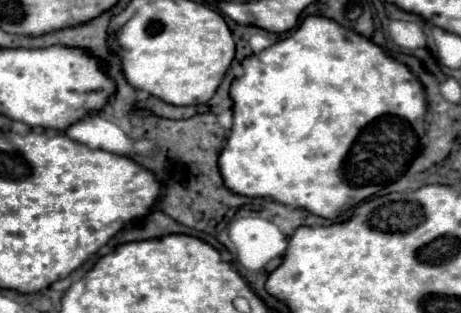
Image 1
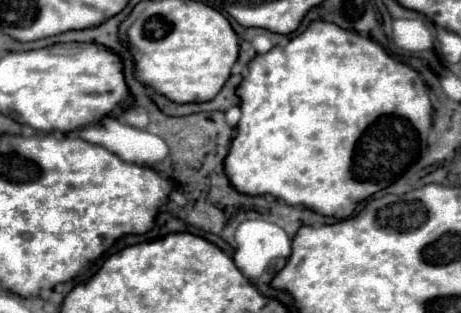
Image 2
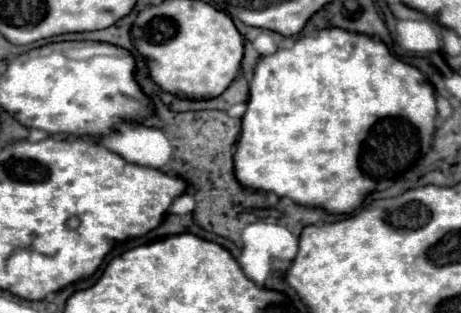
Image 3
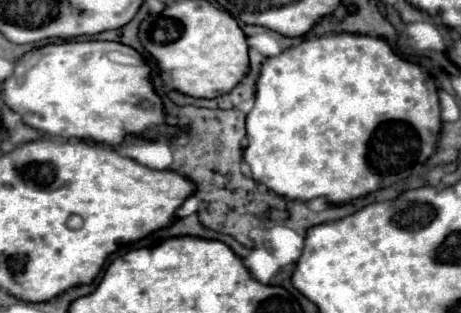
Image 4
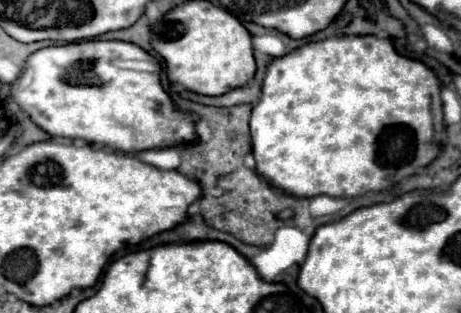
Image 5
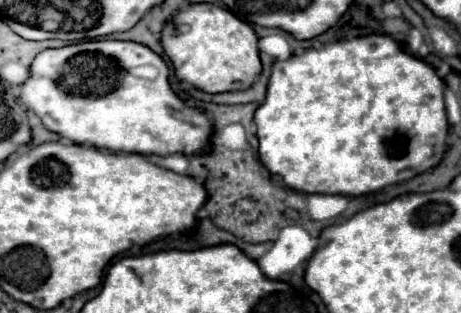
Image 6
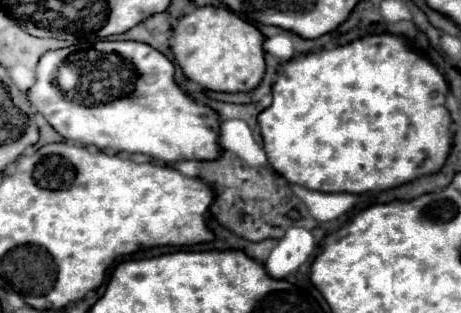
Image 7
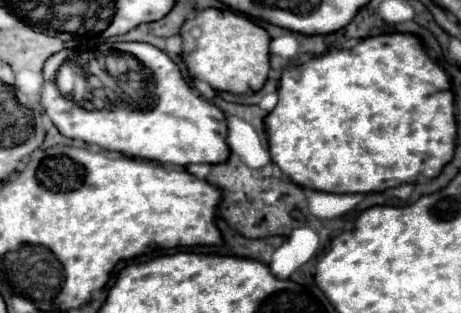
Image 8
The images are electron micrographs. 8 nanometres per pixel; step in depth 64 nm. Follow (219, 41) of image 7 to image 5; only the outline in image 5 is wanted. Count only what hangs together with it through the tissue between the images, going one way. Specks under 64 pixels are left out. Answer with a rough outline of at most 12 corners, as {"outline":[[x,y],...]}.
{"outline":[[212,2],[152,30],[168,78],[220,96],[256,74],[250,32]]}

